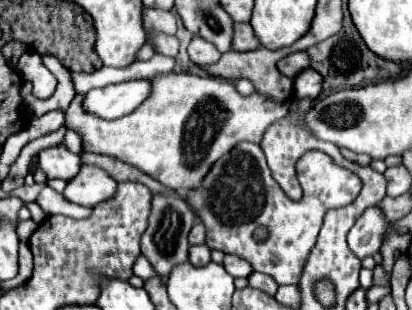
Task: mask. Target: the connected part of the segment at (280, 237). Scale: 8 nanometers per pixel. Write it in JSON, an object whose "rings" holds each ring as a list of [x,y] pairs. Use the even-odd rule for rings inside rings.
{"rings":[[[239,143],[231,153],[221,157],[207,173],[203,185],[199,189],[187,191],[191,209],[197,213],[199,221],[207,227],[207,245],[211,249],[219,249],[223,253],[231,253],[249,261],[255,271],[271,275],[277,281],[277,285],[299,285],[303,265],[307,263],[307,257],[311,249],[315,247],[325,213],[333,207],[337,209],[337,207],[349,205],[359,195],[359,189],[361,189],[359,177],[355,177],[353,173],[347,173],[341,165],[337,167],[331,161],[331,157],[323,155],[323,151],[311,151],[309,159],[301,159],[301,163],[303,164],[296,163],[296,171],[303,187],[303,197],[301,201],[291,201],[285,193],[281,193],[275,179],[271,177],[263,149],[257,143]],[[257,227],[265,227],[269,231],[265,241],[255,239]]]}

